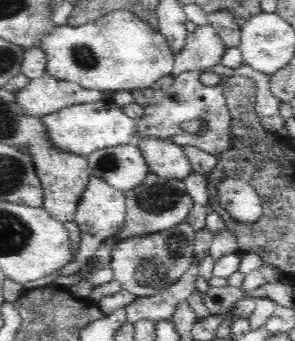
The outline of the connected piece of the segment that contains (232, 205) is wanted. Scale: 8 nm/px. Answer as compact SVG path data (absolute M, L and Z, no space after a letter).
M225 179L217 189L222 208L239 225L253 225L263 215L263 202L259 193L241 179Z

